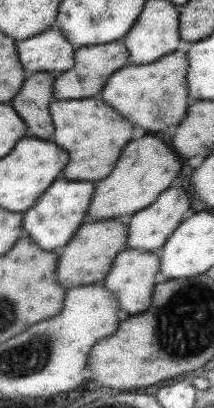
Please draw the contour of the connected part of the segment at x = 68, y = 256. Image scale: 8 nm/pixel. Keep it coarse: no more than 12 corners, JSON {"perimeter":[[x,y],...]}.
{"perimeter":[[83,222],[59,254],[67,289],[102,282],[128,225]]}

